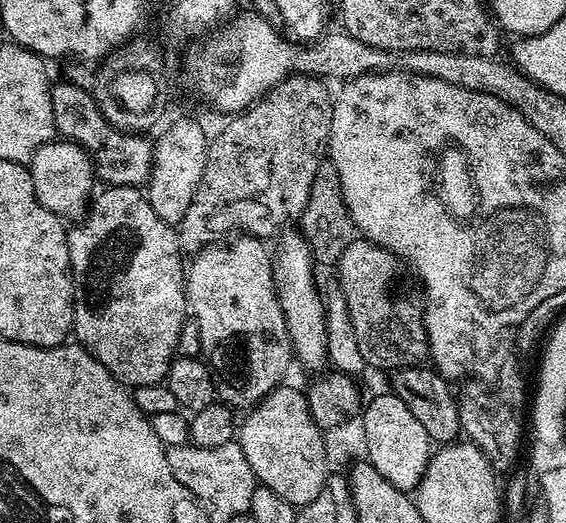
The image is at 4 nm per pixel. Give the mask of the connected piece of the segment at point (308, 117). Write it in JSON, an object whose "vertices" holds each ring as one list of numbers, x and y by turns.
{"vertices":[[288,75,250,108,232,115,228,119,231,121,216,136,210,137,201,186,197,186,197,194,193,194,193,202,189,202,189,210,185,210,185,218,181,218,177,226,179,246,184,253,201,252,208,246,218,245,222,236,230,237,232,234,275,238,298,221,305,210,305,202,309,202,309,186,313,186,313,174,317,174,317,166,325,158,331,133,333,96,327,93,326,86,322,79,314,76]]}

